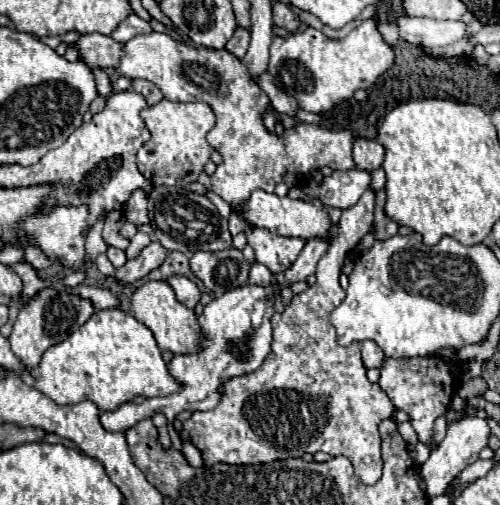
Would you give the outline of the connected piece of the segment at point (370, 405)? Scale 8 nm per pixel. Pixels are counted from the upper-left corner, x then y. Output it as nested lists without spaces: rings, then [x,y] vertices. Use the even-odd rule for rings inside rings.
[[[366,190],[362,198],[342,212],[338,222],[338,234],[332,238],[328,252],[320,258],[316,268],[316,284],[306,292],[292,298],[282,314],[272,316],[272,352],[262,362],[260,370],[252,374],[242,374],[240,378],[230,378],[220,386],[220,402],[214,410],[194,412],[190,420],[182,424],[180,440],[190,440],[204,458],[204,466],[222,464],[264,464],[286,458],[302,458],[302,454],[314,454],[318,450],[332,456],[346,456],[360,482],[372,486],[382,476],[382,458],[380,458],[380,434],[378,424],[384,418],[394,416],[394,406],[388,396],[380,390],[378,384],[368,382],[366,370],[362,364],[361,343],[340,346],[336,342],[334,326],[330,324],[330,314],[344,300],[344,290],[338,282],[346,254],[356,248],[364,234],[372,230],[372,212],[374,212],[374,192]]]

